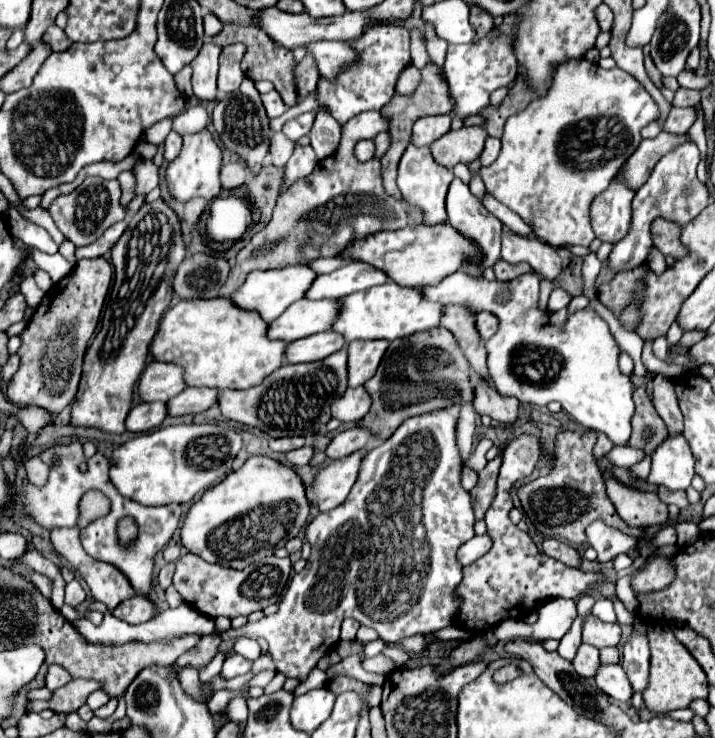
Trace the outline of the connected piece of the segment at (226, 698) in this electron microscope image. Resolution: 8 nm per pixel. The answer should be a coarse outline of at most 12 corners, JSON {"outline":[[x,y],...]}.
{"outline":[[222,689],[215,692],[207,707],[211,714],[223,712],[241,690]]}

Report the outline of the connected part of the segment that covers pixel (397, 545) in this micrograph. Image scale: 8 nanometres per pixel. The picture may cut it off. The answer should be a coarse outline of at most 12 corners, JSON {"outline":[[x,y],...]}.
{"outline":[[457,416],[407,418],[265,638],[305,682],[345,618],[387,644],[455,624],[473,532]]}

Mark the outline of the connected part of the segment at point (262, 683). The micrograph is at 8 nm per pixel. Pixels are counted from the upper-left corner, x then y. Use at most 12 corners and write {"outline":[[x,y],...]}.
{"outline":[[265,670],[248,683],[249,688],[265,688],[276,671]]}

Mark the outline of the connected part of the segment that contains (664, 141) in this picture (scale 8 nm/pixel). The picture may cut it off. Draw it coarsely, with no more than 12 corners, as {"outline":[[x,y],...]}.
{"outline":[[661,132],[643,140],[621,180],[639,190],[653,166],[689,134]]}

